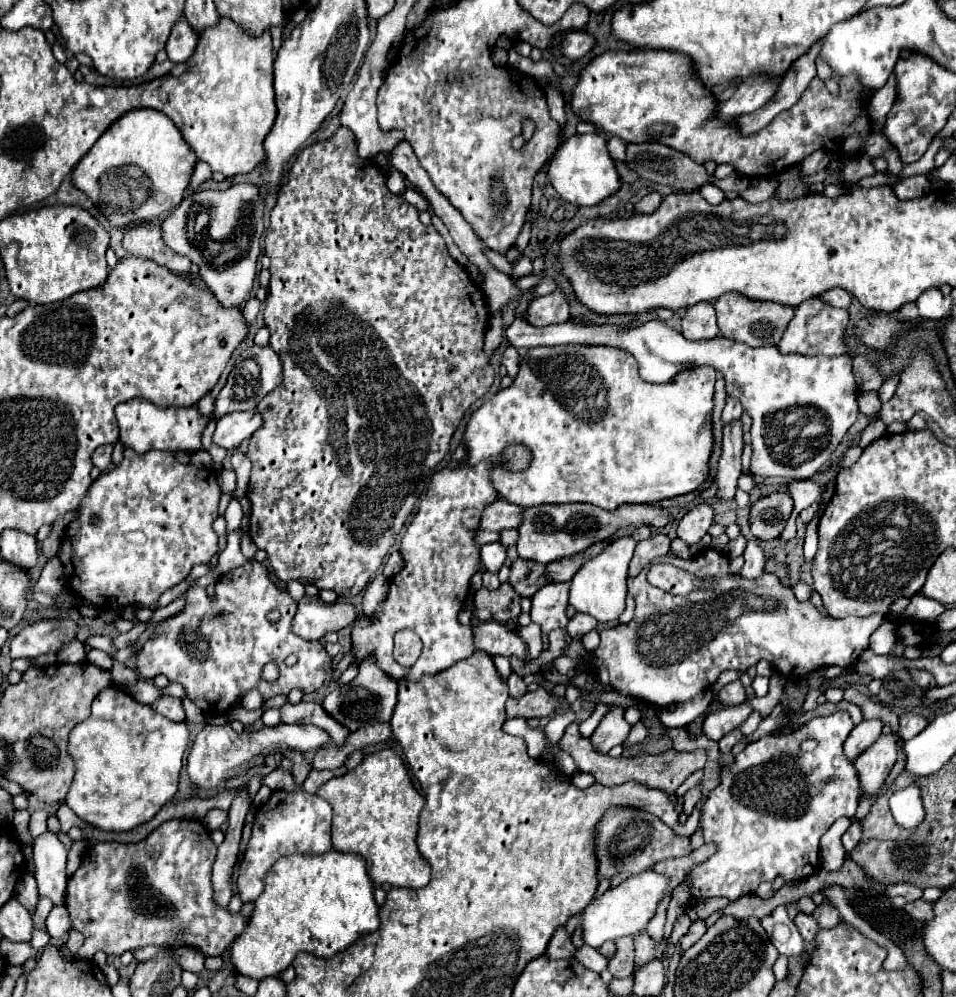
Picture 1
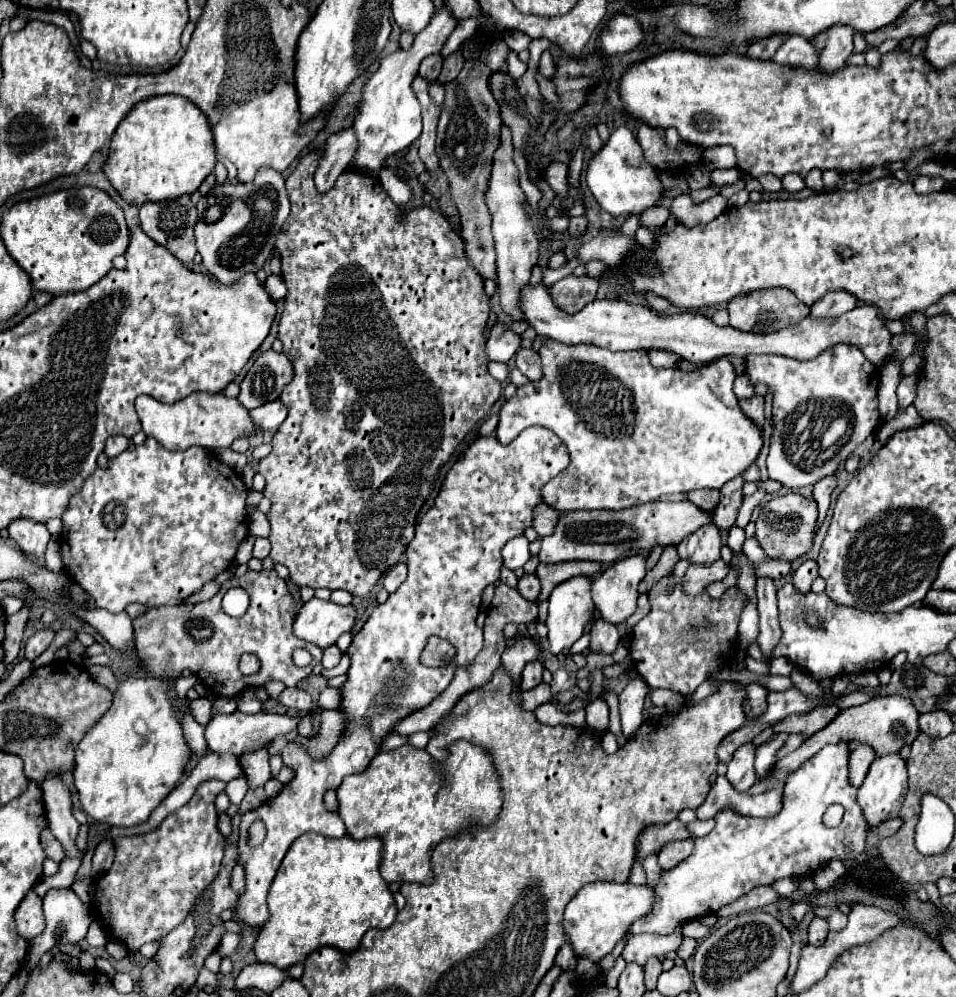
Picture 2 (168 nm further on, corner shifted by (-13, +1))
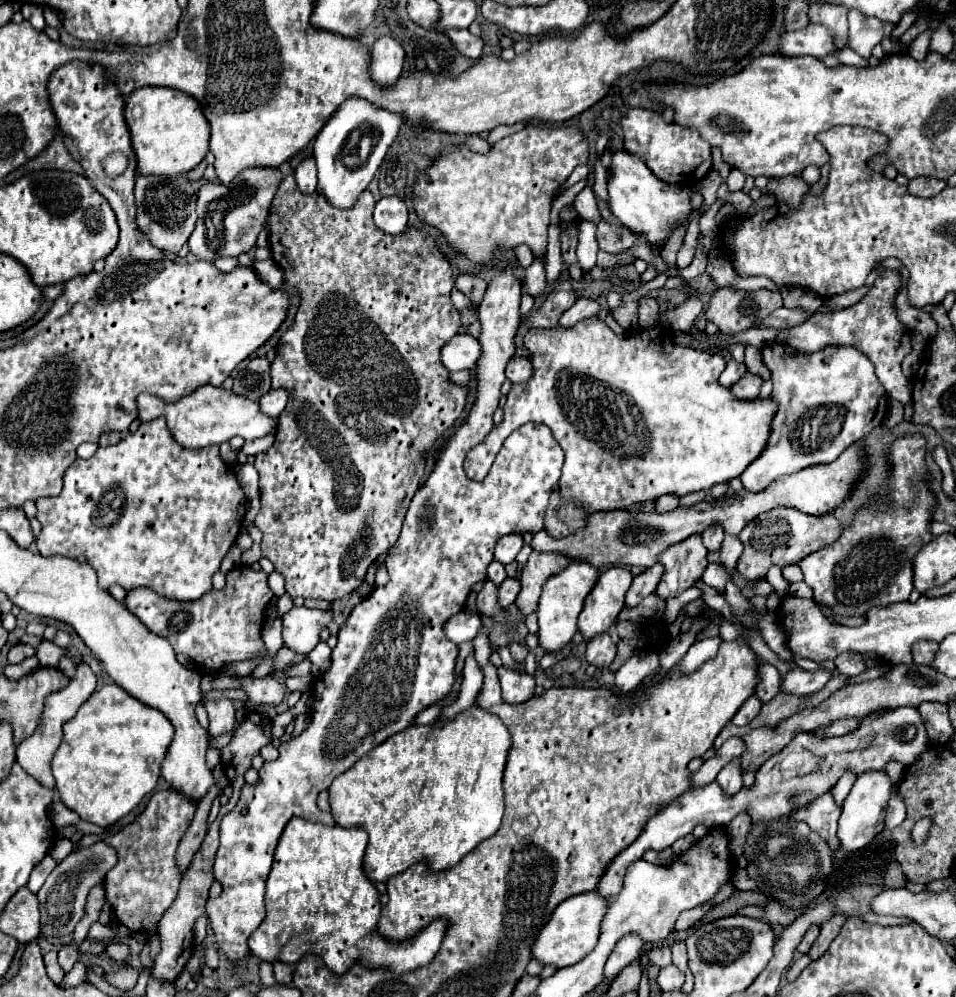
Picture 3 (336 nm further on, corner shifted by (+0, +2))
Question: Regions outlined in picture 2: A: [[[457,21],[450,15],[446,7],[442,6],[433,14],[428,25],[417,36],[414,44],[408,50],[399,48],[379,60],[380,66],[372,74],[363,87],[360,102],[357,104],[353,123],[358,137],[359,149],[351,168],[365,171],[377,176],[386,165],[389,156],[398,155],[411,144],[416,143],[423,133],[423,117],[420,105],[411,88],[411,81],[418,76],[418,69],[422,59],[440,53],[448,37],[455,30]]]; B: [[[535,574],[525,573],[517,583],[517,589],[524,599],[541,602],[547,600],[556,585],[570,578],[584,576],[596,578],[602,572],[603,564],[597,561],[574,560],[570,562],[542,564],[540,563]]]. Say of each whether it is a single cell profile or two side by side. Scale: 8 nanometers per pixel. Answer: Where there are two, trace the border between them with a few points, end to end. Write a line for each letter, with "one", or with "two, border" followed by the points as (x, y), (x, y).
A: one
B: two, border (535, 574), (540, 584), (537, 600)

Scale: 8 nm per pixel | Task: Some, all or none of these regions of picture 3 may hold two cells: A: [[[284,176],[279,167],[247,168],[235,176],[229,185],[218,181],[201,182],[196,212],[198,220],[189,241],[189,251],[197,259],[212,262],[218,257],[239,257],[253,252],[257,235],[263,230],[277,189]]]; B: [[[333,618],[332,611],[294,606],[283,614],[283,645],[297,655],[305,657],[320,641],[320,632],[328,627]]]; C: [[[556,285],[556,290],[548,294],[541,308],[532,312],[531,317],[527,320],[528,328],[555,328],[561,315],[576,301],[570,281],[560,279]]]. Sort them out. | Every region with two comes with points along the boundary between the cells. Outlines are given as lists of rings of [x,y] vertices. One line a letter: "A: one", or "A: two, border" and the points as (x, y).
A: one
B: one
C: one

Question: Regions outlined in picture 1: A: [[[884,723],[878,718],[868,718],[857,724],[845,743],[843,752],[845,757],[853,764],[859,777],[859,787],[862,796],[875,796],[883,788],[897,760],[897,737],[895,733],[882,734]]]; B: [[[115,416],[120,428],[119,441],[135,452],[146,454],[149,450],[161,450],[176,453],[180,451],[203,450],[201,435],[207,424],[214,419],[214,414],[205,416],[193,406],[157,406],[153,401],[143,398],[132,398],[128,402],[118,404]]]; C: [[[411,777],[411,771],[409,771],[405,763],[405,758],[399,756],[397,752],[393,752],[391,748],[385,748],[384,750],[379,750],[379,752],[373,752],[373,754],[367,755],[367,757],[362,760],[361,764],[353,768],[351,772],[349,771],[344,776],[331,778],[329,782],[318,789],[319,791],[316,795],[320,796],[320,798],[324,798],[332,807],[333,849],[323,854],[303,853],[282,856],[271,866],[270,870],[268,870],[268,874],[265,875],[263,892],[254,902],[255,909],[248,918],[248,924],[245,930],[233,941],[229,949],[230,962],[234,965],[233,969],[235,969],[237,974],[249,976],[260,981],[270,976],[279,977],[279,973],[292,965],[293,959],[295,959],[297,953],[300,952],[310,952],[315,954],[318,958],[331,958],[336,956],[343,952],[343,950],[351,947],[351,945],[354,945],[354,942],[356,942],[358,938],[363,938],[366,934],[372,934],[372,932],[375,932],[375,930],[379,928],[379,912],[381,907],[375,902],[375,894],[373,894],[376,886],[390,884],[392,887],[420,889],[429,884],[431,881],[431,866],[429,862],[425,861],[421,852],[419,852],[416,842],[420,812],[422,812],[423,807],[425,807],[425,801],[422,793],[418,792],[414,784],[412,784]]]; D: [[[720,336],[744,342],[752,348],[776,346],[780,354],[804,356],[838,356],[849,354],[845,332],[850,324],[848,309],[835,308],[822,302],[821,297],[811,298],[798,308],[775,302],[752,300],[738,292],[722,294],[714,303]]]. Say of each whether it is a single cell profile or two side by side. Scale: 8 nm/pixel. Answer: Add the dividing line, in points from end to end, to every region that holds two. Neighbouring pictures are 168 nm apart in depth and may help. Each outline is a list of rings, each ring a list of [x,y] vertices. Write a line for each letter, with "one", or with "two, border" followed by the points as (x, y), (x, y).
A: two, border (881, 735), (866, 748), (852, 763)
B: one
C: two, border (333, 849), (358, 853), (364, 859), (368, 876), (376, 885)
D: two, border (794, 309), (793, 317), (788, 322), (776, 345)

